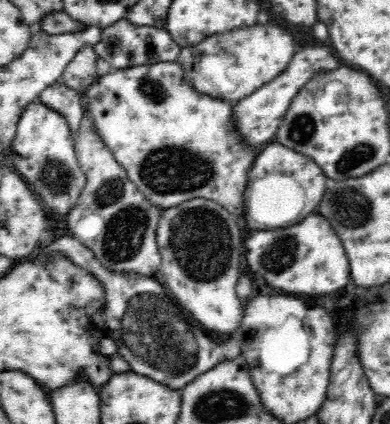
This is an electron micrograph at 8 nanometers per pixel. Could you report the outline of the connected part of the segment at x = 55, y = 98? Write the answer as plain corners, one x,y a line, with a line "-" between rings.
57,82
41,92
38,99
38,102
60,112
67,119
67,124
71,127
71,132
73,132
75,140
77,137
78,122
82,117
80,95
80,93
69,88
63,82

